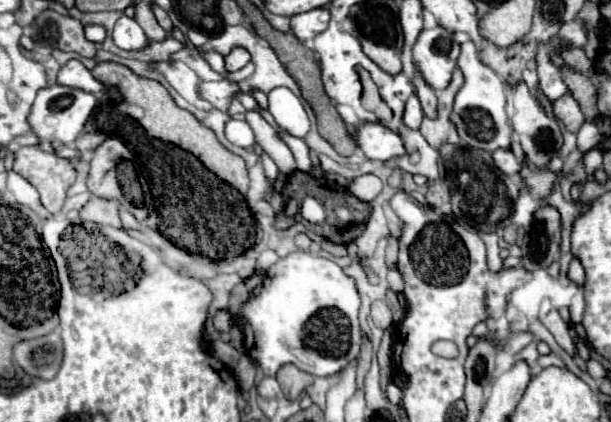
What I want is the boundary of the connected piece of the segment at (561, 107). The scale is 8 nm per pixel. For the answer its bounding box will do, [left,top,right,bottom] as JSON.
[553,96,585,132]

